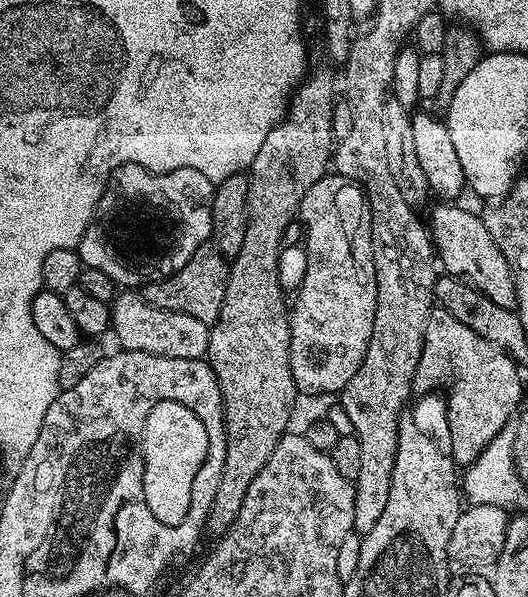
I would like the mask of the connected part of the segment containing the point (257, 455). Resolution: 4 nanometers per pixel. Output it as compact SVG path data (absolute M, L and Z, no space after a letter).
M314 70L304 77L301 85L291 95L283 121L274 126L269 136L265 136L265 144L261 144L261 152L257 152L249 168L251 183L247 197L245 241L241 243L241 252L230 259L225 300L221 300L221 312L214 326L210 327L206 361L219 385L223 401L223 428L227 431L227 455L221 472L221 484L217 484L217 496L213 496L206 525L206 529L212 530L215 536L226 534L237 520L237 512L241 512L241 504L245 500L245 492L249 492L249 484L253 484L253 476L257 476L257 472L265 466L265 460L273 456L273 448L277 448L280 438L288 433L287 421L291 418L291 409L294 408L297 397L289 364L289 306L288 303L287 306L283 303L283 286L279 283L279 245L282 244L291 221L294 218L296 221L303 209L305 192L309 192L309 188L313 188L313 184L317 184L317 180L328 173L329 163L333 158L331 121L337 101L335 82L329 71Z

